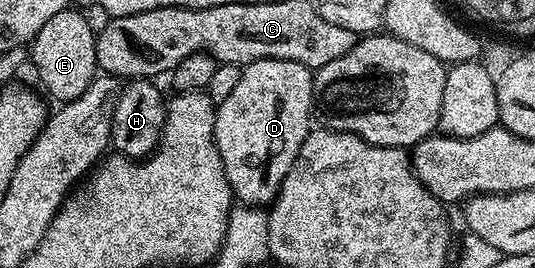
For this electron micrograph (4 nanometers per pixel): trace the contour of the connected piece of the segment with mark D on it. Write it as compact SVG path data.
M266 58L243 65L234 91L227 96L226 102L216 105L214 118L214 142L226 170L226 178L232 187L233 197L244 206L268 206L275 200L302 142L308 137L310 125L314 120L314 101L312 98L313 69L298 62Z

